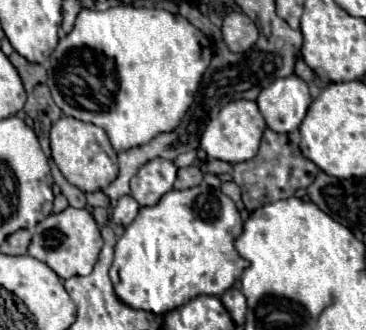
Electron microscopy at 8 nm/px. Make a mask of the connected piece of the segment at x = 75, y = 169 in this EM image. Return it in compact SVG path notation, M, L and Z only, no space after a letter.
M62 115L50 129L50 151L52 151L54 163L68 179L68 183L72 183L84 193L106 189L118 175L116 151L112 149L106 131L92 123L84 123L80 119Z

